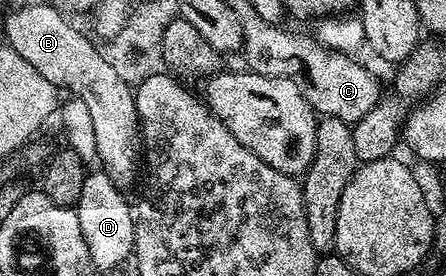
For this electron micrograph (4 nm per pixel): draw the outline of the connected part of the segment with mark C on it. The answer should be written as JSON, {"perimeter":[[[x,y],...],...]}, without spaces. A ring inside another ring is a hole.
{"perimeter":[[[242,19],[242,41],[245,66],[254,73],[273,73],[278,77],[296,77],[298,88],[306,96],[307,103],[323,116],[356,124],[364,113],[377,105],[380,98],[378,83],[366,67],[353,63],[347,54],[327,50],[325,47],[297,39],[286,31],[269,27],[262,19]]]}

